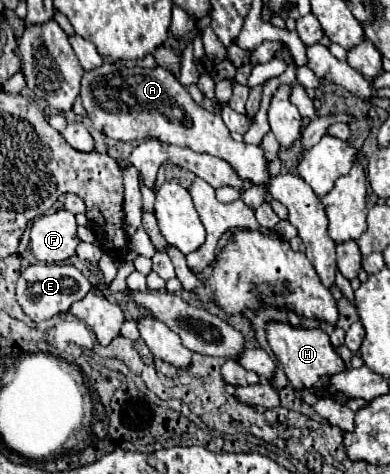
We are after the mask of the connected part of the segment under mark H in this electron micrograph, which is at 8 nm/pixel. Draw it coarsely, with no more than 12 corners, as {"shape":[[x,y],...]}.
{"shape":[[268,324],[290,384],[324,386],[346,370],[322,330]]}

